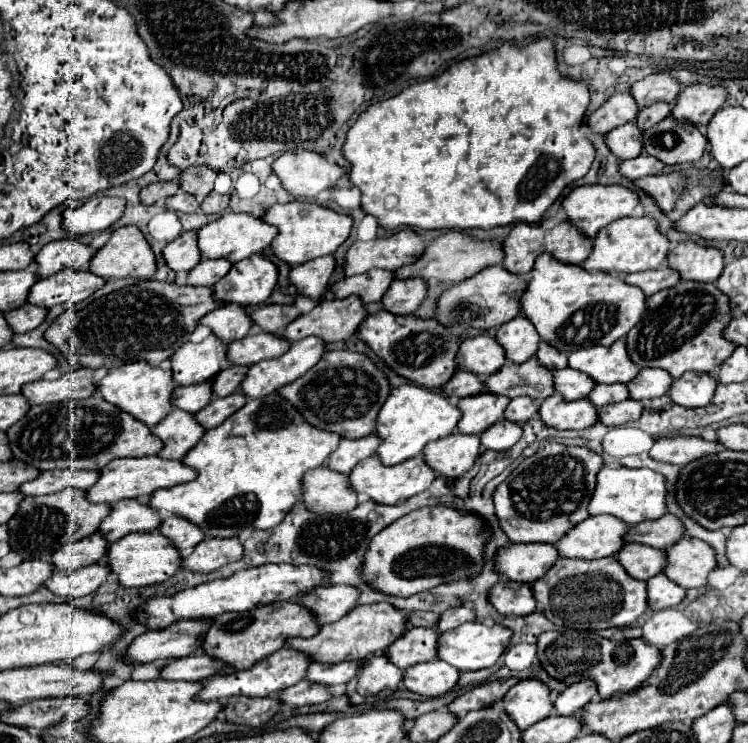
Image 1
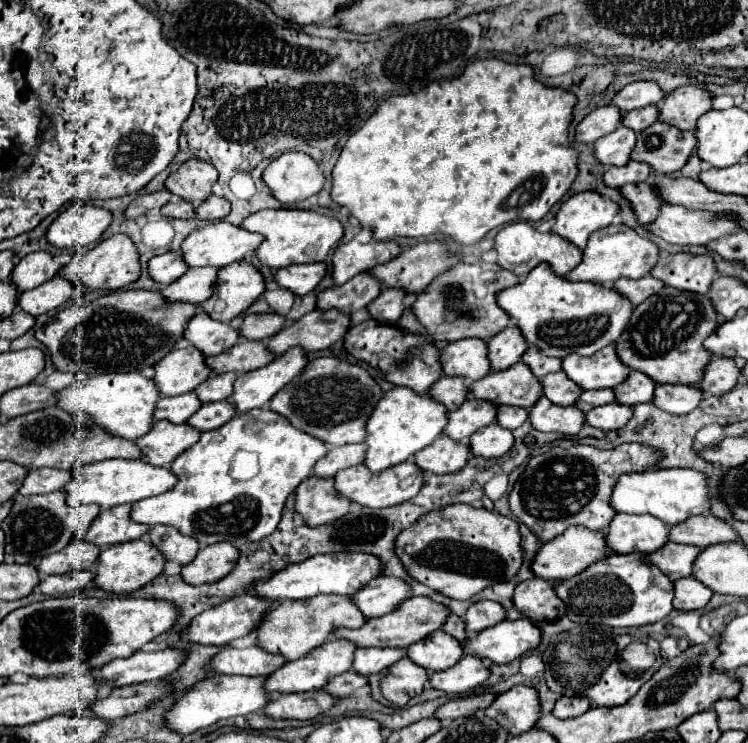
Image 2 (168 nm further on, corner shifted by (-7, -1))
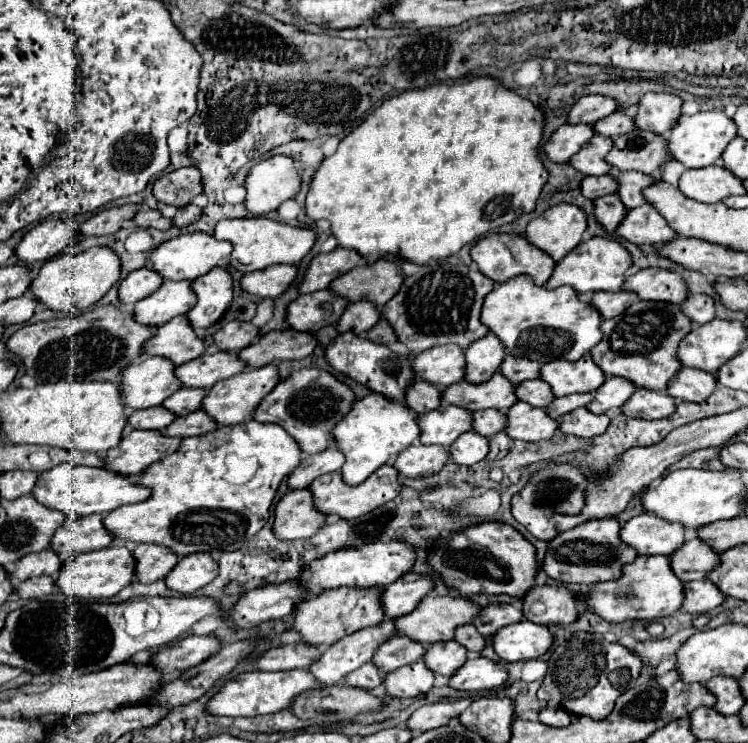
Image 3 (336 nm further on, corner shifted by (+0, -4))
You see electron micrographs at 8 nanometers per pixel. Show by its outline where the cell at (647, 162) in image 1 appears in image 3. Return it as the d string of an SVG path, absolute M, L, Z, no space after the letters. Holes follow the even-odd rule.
M584 176L582 180L582 196L588 200L614 194L616 190L618 190L618 182L610 176Z

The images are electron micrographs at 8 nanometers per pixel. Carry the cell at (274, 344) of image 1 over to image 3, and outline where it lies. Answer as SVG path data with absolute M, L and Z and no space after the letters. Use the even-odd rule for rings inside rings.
M216 352L216 354L204 354L196 360L190 360L182 366L176 366L174 374L178 374L178 380L184 388L204 388L208 390L218 380L232 378L234 374L240 374L246 370L246 364L230 352Z

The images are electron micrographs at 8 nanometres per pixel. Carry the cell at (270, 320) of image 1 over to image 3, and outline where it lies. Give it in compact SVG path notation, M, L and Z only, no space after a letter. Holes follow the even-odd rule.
M232 320L224 324L212 338L218 350L222 352L240 352L244 346L248 346L254 338L258 336L258 328L252 326L250 322L242 320Z

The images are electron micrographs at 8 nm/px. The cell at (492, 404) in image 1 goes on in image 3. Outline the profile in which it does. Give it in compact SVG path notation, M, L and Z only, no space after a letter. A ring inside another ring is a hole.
M444 404L438 410L420 414L418 422L422 422L422 438L418 438L422 444L438 442L448 448L460 434L472 430L472 412Z

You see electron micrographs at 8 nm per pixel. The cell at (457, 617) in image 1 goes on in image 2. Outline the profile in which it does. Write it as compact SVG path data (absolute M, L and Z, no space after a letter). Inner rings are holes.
M477 601L467 609L465 615L465 631L469 637L475 637L479 631L497 625L505 619L505 611L495 601Z

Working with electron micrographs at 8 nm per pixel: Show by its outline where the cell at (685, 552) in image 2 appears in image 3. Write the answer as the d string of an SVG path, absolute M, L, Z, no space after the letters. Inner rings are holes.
M700 538L688 540L680 550L670 556L672 570L682 582L702 580L710 570L720 564L720 554L710 548L710 544L702 542Z

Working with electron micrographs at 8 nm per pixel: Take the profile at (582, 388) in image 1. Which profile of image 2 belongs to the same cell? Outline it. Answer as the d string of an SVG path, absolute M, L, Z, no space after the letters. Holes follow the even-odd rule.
M563 371L541 377L541 383L543 383L543 395L551 403L557 403L561 407L575 405L577 395L581 395L581 387L577 387L577 383L571 383L571 379Z

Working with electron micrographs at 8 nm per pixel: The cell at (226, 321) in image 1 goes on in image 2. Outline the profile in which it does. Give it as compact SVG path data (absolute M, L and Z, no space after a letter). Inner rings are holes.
M199 311L185 327L185 339L189 339L205 355L219 355L239 341L239 331L229 323L209 319L205 311Z

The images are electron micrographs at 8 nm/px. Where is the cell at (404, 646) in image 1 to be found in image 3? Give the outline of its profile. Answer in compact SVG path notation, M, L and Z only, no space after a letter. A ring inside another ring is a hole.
M456 640L450 642L436 642L428 646L428 652L424 656L424 664L434 672L450 678L468 658L468 652L464 646L460 646Z

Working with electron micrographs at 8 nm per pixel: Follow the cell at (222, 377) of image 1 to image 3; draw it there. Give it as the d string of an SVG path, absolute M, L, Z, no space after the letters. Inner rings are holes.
M180 388L170 398L166 398L166 402L162 402L162 406L166 410L174 412L176 416L186 416L188 412L194 412L200 408L204 394L206 392L200 388Z

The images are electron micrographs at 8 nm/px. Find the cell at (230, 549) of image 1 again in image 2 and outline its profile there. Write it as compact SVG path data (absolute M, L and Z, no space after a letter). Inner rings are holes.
M215 543L199 549L197 557L187 563L181 571L181 577L191 585L213 583L225 577L237 565L239 549L231 543Z

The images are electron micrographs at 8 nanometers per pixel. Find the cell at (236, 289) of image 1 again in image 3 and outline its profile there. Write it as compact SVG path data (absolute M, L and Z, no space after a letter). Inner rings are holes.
M216 266L208 274L202 274L202 278L194 278L192 290L196 294L196 304L186 318L194 328L208 328L230 308L232 276Z

